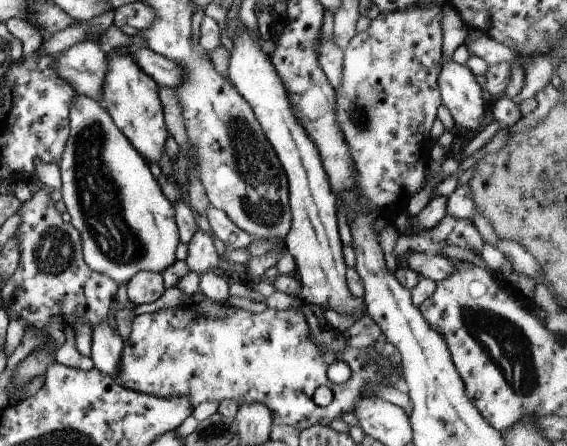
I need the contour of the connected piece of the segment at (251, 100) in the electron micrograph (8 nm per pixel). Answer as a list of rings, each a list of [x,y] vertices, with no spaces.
[[[243,23],[237,26],[231,36],[231,55],[227,76],[241,98],[251,108],[257,119],[263,136],[269,141],[282,165],[286,176],[288,202],[291,214],[291,226],[283,239],[284,251],[293,257],[295,270],[299,276],[301,292],[299,298],[303,303],[317,304],[329,308],[339,315],[361,319],[366,314],[362,298],[351,296],[346,286],[346,266],[341,253],[341,241],[337,234],[337,202],[329,180],[321,168],[319,152],[299,120],[295,118],[285,88],[269,60],[256,42],[256,30],[247,30]]]

